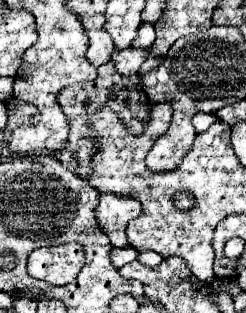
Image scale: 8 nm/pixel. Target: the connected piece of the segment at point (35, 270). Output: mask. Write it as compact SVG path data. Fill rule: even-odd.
M76 242L38 248L28 258L28 274L54 286L64 286L72 282L82 266L84 266L84 248L82 244Z

